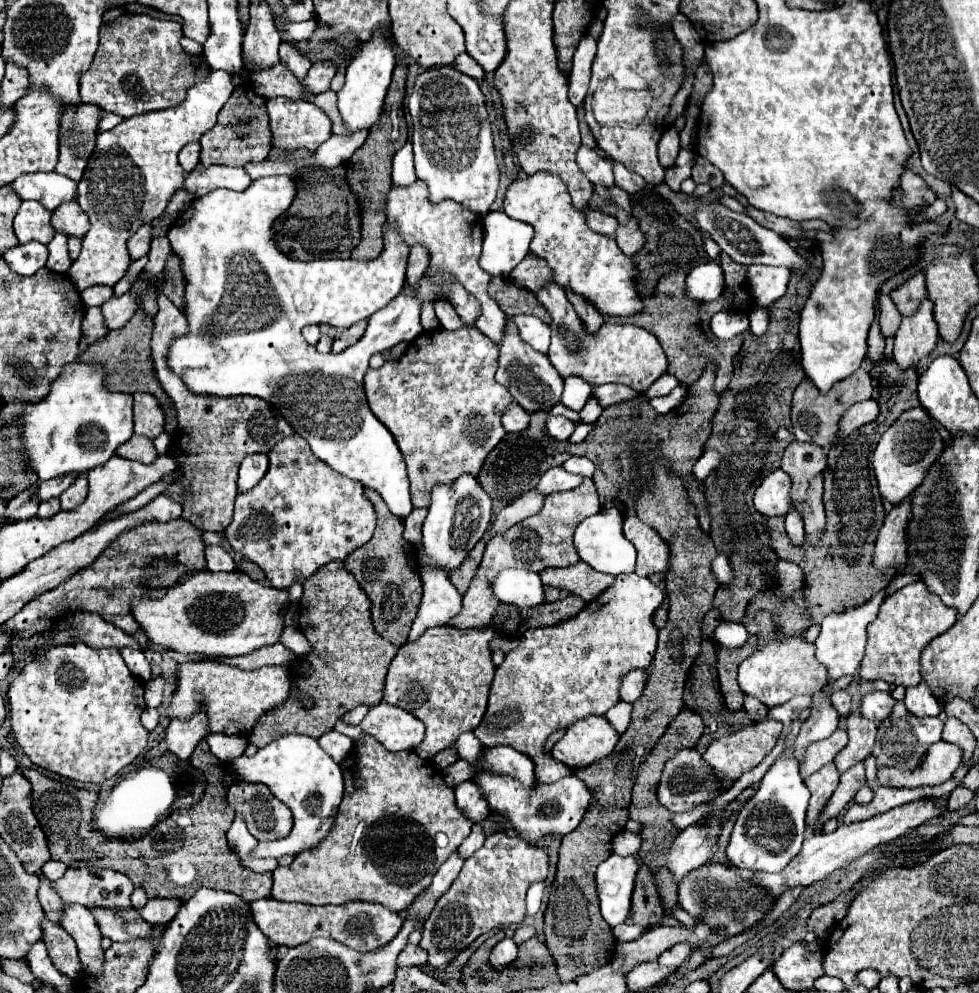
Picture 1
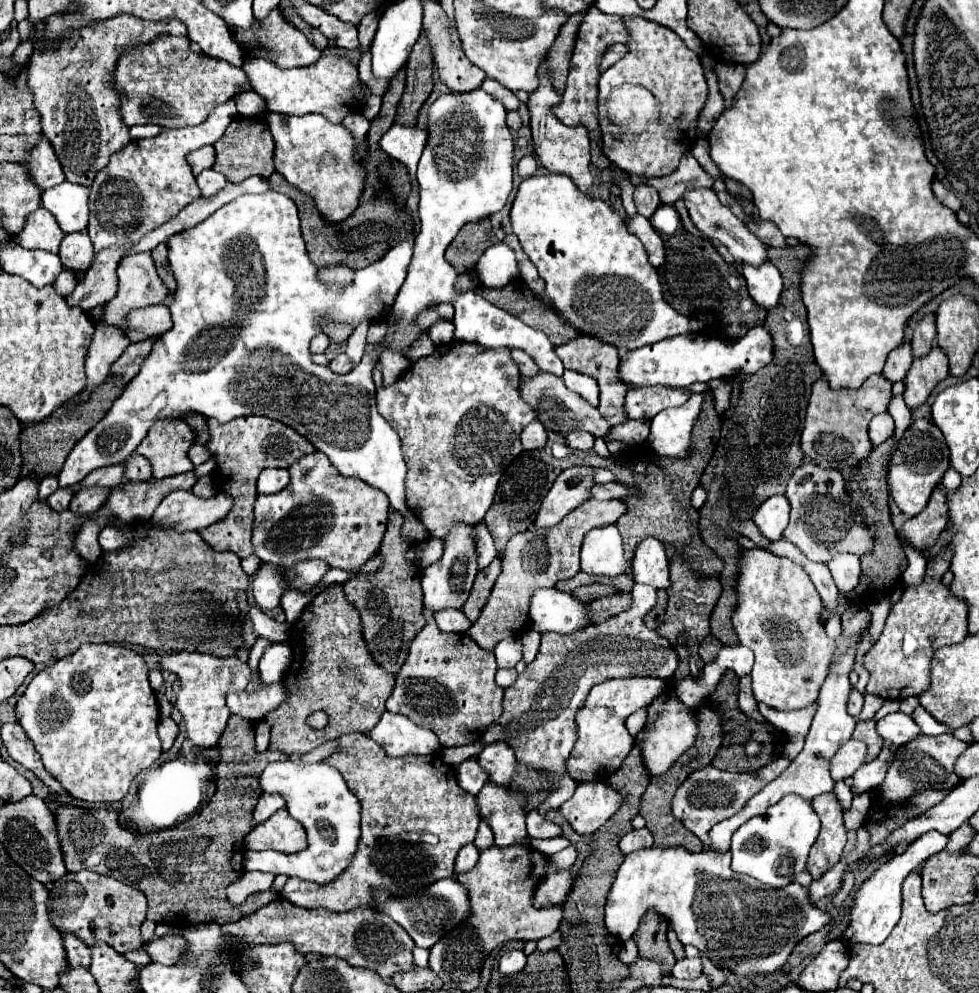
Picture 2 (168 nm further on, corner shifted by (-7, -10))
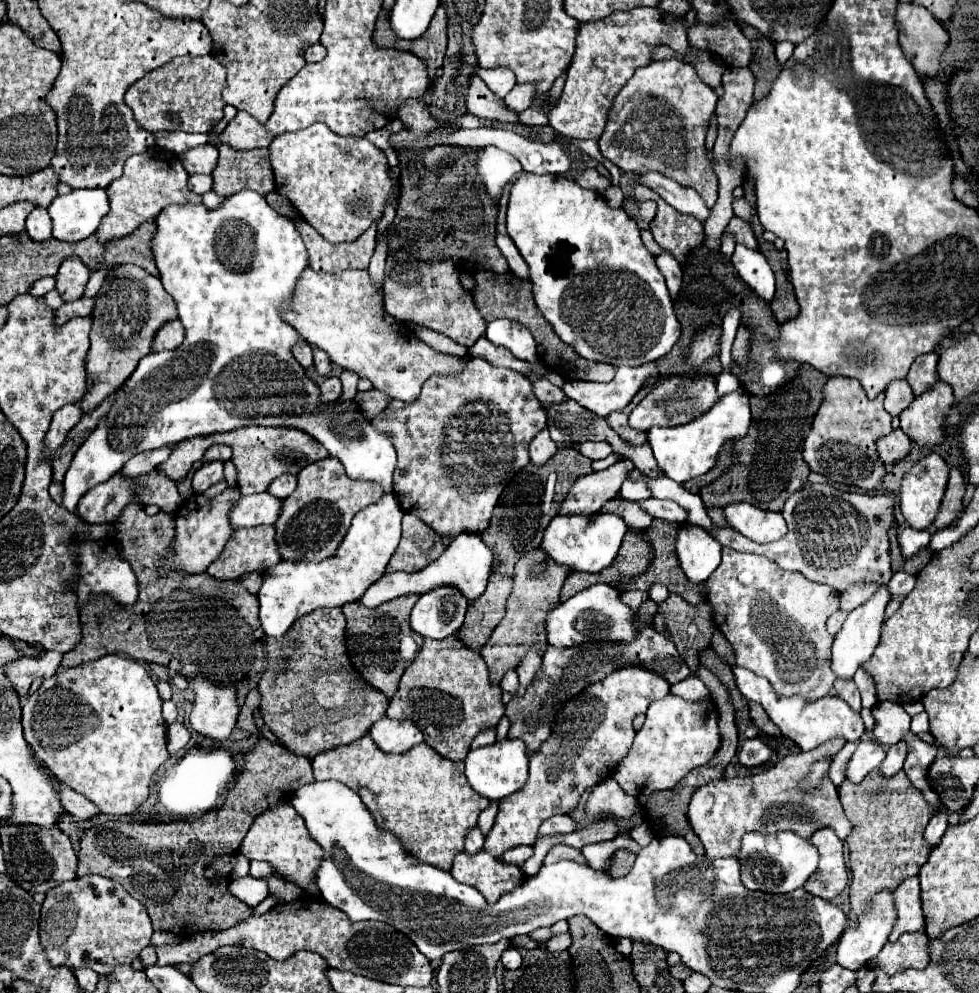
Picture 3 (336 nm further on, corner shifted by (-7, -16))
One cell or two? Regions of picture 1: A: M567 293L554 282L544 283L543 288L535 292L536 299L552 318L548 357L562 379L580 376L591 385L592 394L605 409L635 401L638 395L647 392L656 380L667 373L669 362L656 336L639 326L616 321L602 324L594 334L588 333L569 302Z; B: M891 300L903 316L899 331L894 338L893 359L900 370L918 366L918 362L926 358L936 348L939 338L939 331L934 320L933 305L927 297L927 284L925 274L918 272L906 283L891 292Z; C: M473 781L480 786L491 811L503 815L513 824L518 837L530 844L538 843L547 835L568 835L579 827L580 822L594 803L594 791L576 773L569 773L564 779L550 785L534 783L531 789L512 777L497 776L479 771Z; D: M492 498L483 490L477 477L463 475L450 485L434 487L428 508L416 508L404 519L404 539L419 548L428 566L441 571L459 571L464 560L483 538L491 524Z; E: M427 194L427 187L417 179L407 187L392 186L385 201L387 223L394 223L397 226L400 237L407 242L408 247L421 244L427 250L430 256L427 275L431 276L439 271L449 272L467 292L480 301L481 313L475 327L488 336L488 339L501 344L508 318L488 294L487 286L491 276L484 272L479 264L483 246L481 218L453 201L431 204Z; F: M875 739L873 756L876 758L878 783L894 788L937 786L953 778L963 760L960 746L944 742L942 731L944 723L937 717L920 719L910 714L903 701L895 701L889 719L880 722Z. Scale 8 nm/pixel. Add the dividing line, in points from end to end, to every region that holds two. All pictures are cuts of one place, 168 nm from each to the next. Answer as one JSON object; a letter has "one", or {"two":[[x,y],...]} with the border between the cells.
{"A":{"two":[[592,388],[600,384],[614,382],[632,387],[641,393]]},"B":{"two":[[926,296],[913,314],[903,317]]},"C":"one","D":{"two":[[427,508],[426,517],[421,527],[422,538],[419,549]]},"E":"one","F":{"two":[[941,740],[927,750],[913,771],[894,766],[878,769]]}}

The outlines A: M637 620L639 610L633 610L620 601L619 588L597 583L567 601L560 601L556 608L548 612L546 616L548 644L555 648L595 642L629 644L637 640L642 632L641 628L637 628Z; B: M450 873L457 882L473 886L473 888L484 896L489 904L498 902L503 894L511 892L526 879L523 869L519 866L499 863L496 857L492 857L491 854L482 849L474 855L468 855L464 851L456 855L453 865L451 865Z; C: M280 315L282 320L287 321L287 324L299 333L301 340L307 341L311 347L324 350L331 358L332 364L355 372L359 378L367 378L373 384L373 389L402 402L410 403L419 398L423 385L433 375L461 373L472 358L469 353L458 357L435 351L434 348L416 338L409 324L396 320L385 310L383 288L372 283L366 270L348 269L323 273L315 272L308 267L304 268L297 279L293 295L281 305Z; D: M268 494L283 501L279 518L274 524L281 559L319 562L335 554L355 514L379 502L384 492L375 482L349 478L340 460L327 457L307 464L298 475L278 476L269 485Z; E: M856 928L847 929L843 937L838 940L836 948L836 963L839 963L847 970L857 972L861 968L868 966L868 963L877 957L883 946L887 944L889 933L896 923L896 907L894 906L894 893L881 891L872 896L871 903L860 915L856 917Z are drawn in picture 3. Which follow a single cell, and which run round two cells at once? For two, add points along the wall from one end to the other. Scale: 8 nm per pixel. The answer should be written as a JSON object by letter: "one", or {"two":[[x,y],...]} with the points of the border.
{"A":"one","B":"one","C":"one","D":{"two":[[298,475],[296,487],[283,500]]},"E":"one"}

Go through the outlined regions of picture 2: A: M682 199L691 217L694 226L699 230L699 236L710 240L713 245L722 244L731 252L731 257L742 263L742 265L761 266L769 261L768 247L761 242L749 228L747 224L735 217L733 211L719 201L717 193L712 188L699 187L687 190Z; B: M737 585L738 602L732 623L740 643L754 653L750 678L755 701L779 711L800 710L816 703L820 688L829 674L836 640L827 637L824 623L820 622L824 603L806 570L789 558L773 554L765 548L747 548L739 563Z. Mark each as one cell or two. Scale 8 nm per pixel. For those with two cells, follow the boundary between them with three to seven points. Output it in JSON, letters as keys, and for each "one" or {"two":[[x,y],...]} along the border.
{"A":"one","B":"one"}

